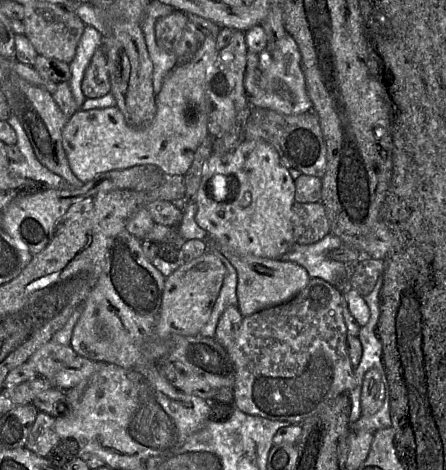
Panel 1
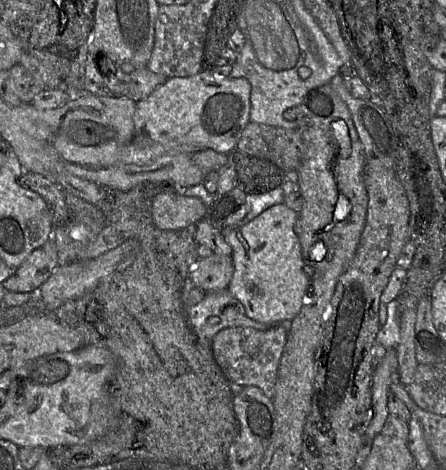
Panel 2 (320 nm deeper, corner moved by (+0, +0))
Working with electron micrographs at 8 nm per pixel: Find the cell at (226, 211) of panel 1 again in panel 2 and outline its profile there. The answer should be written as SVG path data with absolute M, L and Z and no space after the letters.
M280 203L266 209L244 225L221 229L222 236L232 248L234 263L228 290L242 303L247 317L269 326L288 324L301 310L310 289L310 277L304 270L300 242L295 232L297 218L297 212Z

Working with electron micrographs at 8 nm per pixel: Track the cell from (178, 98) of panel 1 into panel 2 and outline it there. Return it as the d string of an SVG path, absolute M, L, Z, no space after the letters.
M202 69L192 76L167 78L146 98L136 102L133 137L120 148L119 160L126 164L145 165L164 154L193 154L203 149L232 153L241 132L250 122L250 90L247 79L214 75L209 69Z

